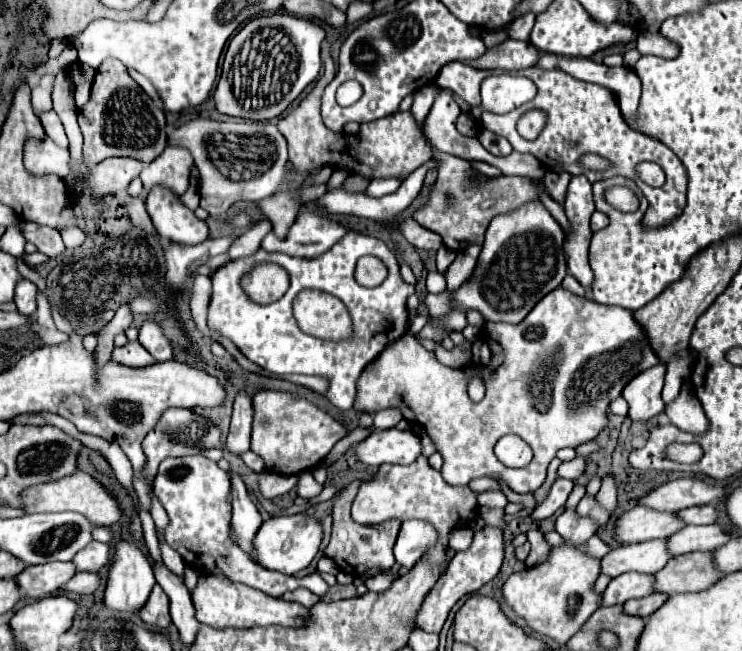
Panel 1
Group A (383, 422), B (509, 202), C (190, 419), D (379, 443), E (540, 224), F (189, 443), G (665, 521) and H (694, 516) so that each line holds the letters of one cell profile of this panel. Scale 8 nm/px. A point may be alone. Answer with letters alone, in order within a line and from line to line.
A
B
C F
D
E
G
H

